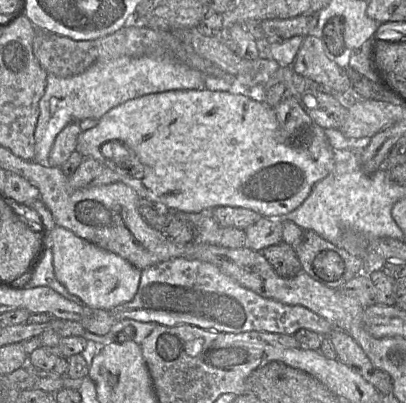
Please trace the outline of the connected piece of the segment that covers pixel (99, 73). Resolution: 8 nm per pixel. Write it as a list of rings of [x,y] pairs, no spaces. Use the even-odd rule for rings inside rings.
[[[122,56],[110,62],[96,62],[81,74],[60,78],[47,74],[35,128],[34,160],[47,165],[57,135],[71,121],[100,119],[111,109],[142,96],[174,90],[205,90],[206,75],[172,57]]]

